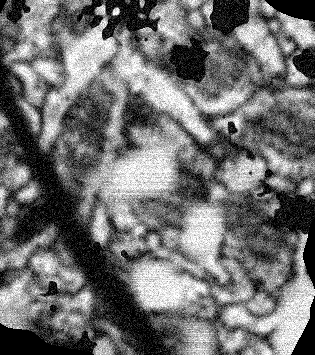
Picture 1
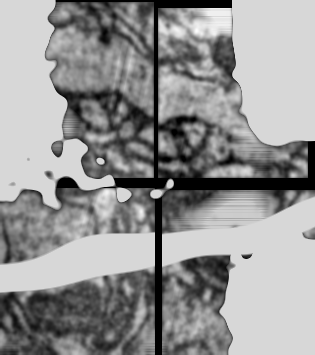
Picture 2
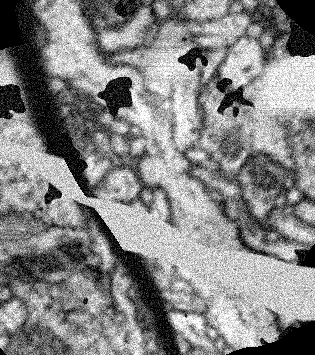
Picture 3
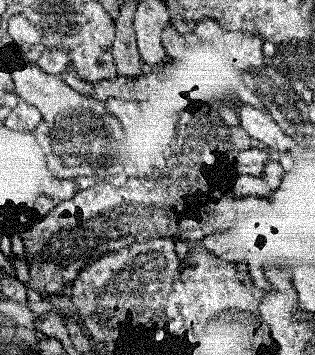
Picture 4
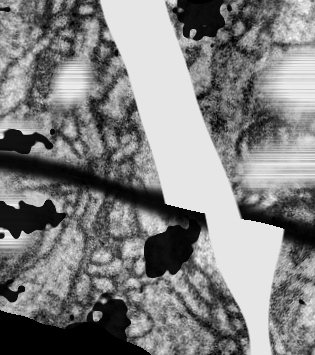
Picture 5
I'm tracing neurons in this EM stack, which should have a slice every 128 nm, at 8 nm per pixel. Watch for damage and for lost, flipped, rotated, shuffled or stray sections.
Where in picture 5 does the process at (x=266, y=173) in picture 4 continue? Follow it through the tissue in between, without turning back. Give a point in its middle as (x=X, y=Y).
(x=127, y=146)

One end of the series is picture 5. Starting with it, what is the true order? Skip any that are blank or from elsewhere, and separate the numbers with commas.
5, 3, 2, 4, 1

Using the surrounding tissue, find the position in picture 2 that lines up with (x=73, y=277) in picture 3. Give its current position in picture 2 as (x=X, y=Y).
(x=149, y=306)

